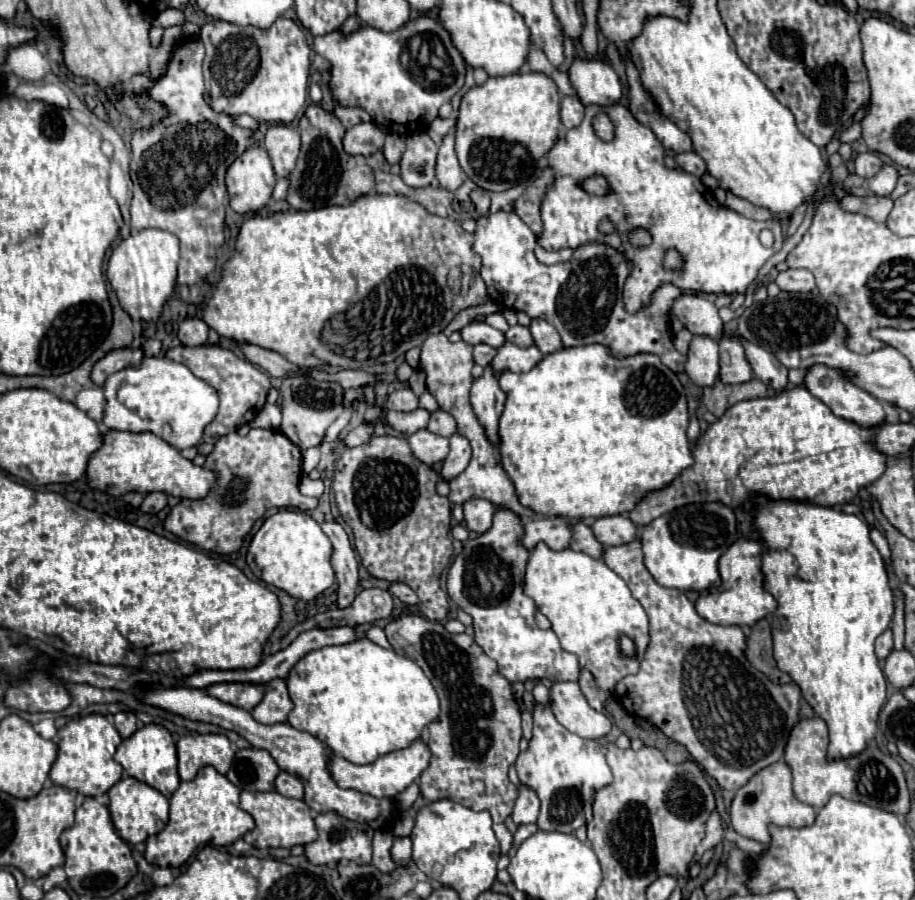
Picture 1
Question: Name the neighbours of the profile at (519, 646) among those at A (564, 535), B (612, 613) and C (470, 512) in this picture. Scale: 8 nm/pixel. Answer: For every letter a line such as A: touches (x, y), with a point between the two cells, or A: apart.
A: touches (521, 536)
B: touches (523, 583)
C: touches (491, 524)

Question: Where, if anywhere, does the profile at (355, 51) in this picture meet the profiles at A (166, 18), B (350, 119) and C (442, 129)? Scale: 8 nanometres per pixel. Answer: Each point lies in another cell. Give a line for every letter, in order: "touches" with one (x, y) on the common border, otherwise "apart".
A: apart
B: touches (356, 106)
C: touches (431, 122)

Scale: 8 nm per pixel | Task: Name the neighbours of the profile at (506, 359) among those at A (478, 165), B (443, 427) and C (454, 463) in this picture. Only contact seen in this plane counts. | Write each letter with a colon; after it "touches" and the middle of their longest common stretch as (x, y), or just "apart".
A: apart
B: apart
C: apart

